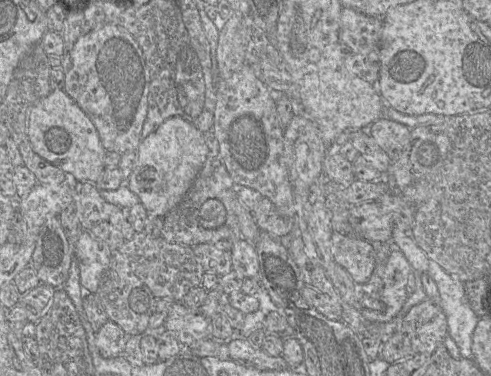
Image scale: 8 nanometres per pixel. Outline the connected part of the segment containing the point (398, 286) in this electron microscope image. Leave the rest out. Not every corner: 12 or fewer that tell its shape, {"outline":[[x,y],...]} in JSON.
{"outline":[[393,246],[382,276],[383,312],[362,309],[366,322],[389,322],[409,297],[412,270]]}

